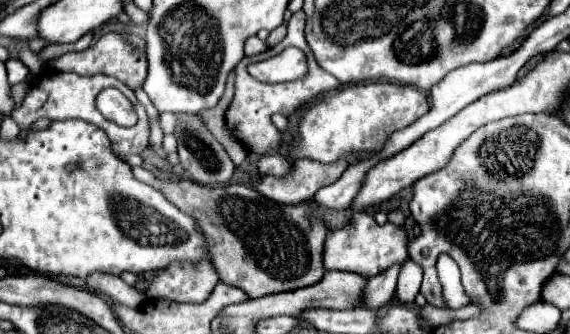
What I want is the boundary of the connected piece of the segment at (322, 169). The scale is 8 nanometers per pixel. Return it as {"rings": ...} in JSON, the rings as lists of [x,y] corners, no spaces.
{"rings":[[[309,158],[295,160],[285,178],[265,176],[257,186],[257,192],[279,204],[299,204],[313,198],[319,188],[337,182],[345,168],[345,162],[333,162],[325,166]]]}

